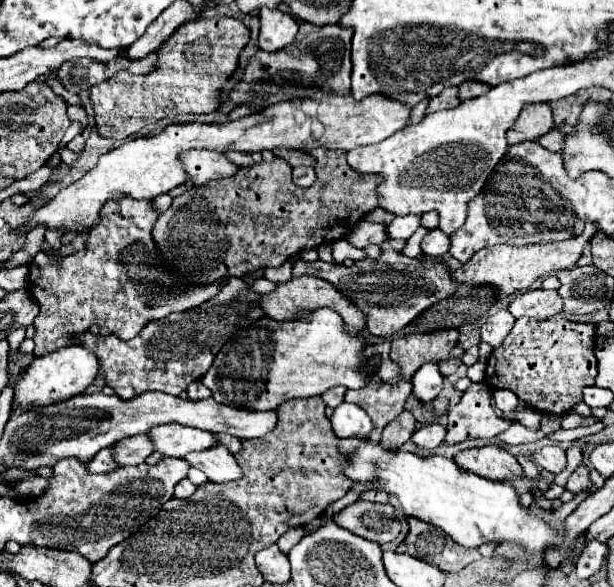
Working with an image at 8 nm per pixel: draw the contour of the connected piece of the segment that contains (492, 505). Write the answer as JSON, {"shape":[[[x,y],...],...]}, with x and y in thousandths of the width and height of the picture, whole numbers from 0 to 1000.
{"shape":[[[594,751],[578,768],[578,775],[568,779],[568,785],[562,792],[562,809],[575,823],[598,823],[598,826],[604,826],[604,833],[621,833],[621,836],[643,843],[650,850],[650,857],[656,860],[660,877],[679,881],[692,891],[718,898],[741,925],[748,925],[754,932],[780,932],[793,922],[816,918],[816,922],[839,922],[862,942],[878,942],[878,939],[884,942],[894,928],[914,925],[914,918],[917,918],[917,905],[907,905],[897,894],[875,884],[868,867],[852,867],[845,860],[845,847],[829,819],[793,819],[770,806],[751,802],[738,785],[731,785],[725,779],[702,775],[702,779],[686,782],[686,779],[679,779],[673,772],[660,772],[660,768],[627,768],[621,761],[621,755],[607,758],[604,751]]]}

